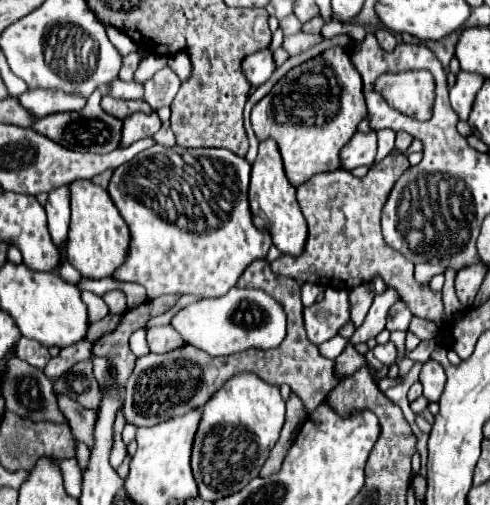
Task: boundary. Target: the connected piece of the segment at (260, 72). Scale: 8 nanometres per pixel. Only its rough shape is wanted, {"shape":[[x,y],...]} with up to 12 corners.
{"shape":[[270,50],[242,60],[242,72],[254,88],[270,78],[276,64]]}

